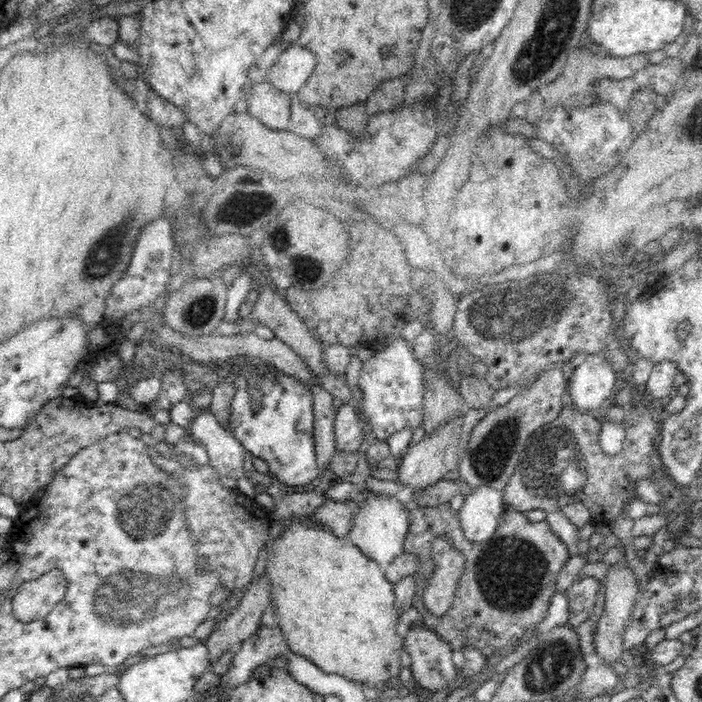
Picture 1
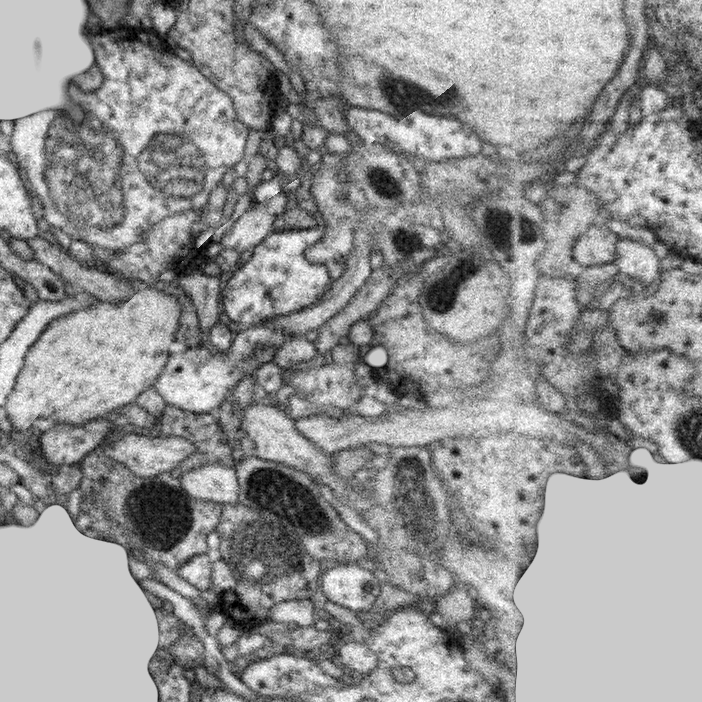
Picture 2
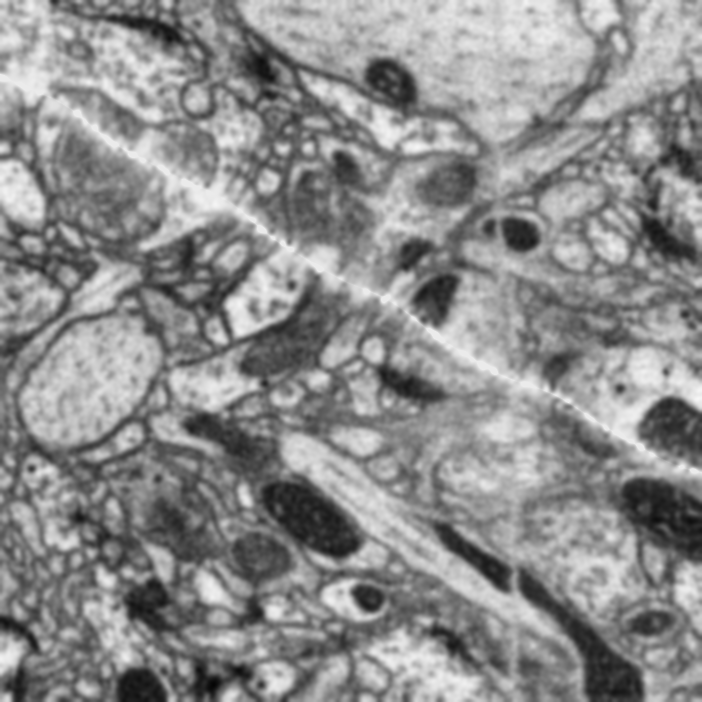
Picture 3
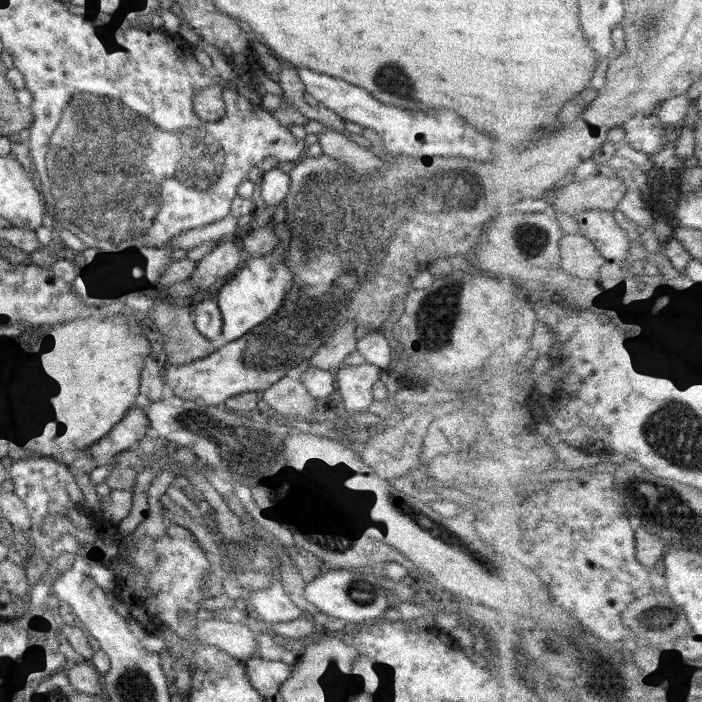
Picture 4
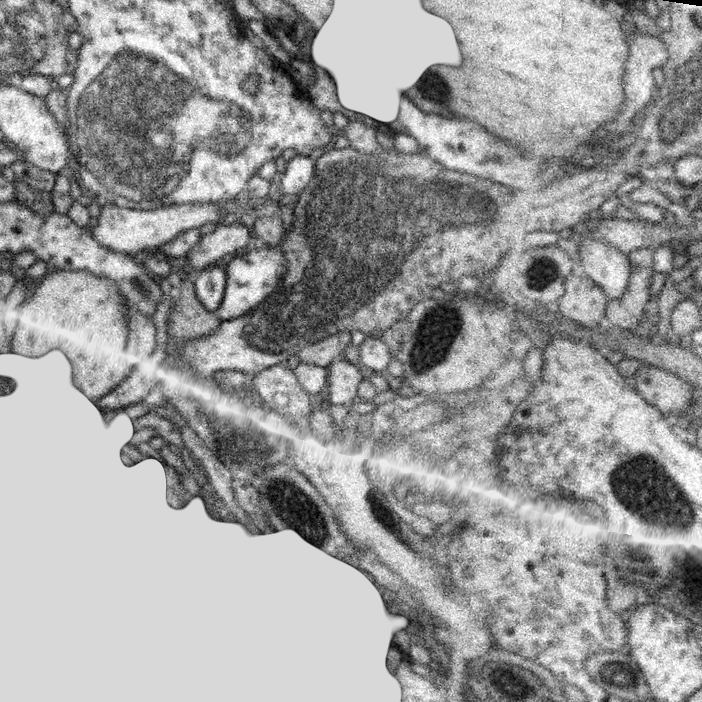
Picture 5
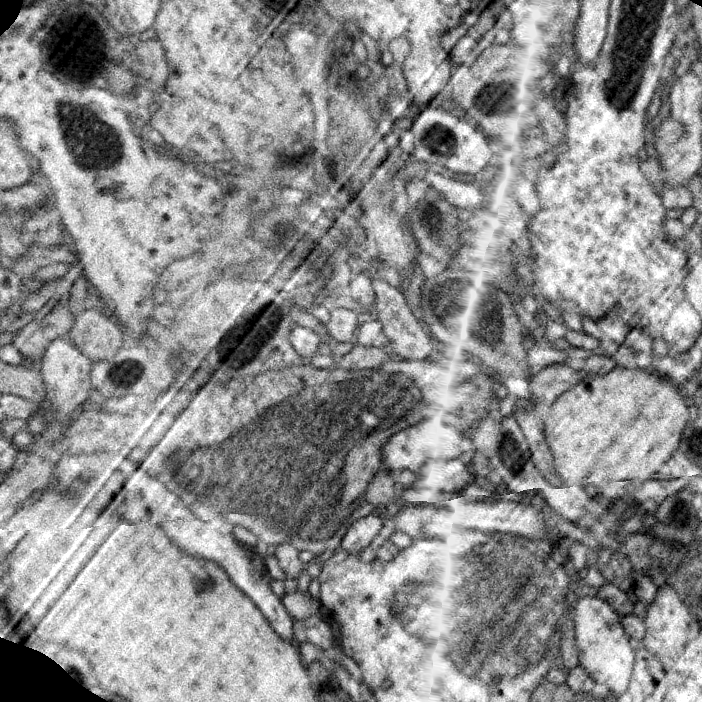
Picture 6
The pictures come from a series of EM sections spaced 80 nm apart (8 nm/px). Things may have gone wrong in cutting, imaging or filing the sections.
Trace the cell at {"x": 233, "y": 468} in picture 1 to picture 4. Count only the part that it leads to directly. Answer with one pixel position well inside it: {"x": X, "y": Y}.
{"x": 213, "y": 267}

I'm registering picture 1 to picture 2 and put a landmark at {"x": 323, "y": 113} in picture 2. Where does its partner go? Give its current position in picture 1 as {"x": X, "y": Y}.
{"x": 105, "y": 353}

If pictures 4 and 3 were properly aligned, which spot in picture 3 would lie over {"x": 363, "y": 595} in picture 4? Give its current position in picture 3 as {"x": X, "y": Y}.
{"x": 370, "y": 599}

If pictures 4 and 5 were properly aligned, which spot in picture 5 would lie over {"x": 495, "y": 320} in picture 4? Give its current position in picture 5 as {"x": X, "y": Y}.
{"x": 490, "y": 344}

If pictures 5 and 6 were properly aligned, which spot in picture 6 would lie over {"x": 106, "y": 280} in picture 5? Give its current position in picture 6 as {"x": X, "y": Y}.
{"x": 547, "y": 479}

